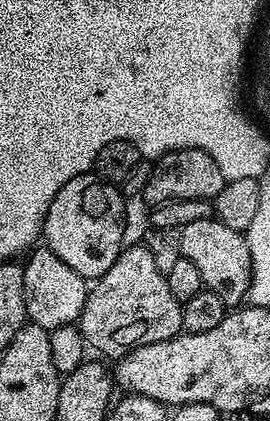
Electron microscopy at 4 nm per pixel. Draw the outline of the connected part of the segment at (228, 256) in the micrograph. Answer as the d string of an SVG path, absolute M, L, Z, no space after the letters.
M214 217L192 221L190 225L178 228L177 234L180 256L193 262L201 275L204 288L217 293L217 297L221 297L229 309L240 306L246 300L251 280L251 254L246 234L229 229L229 225L221 225Z

